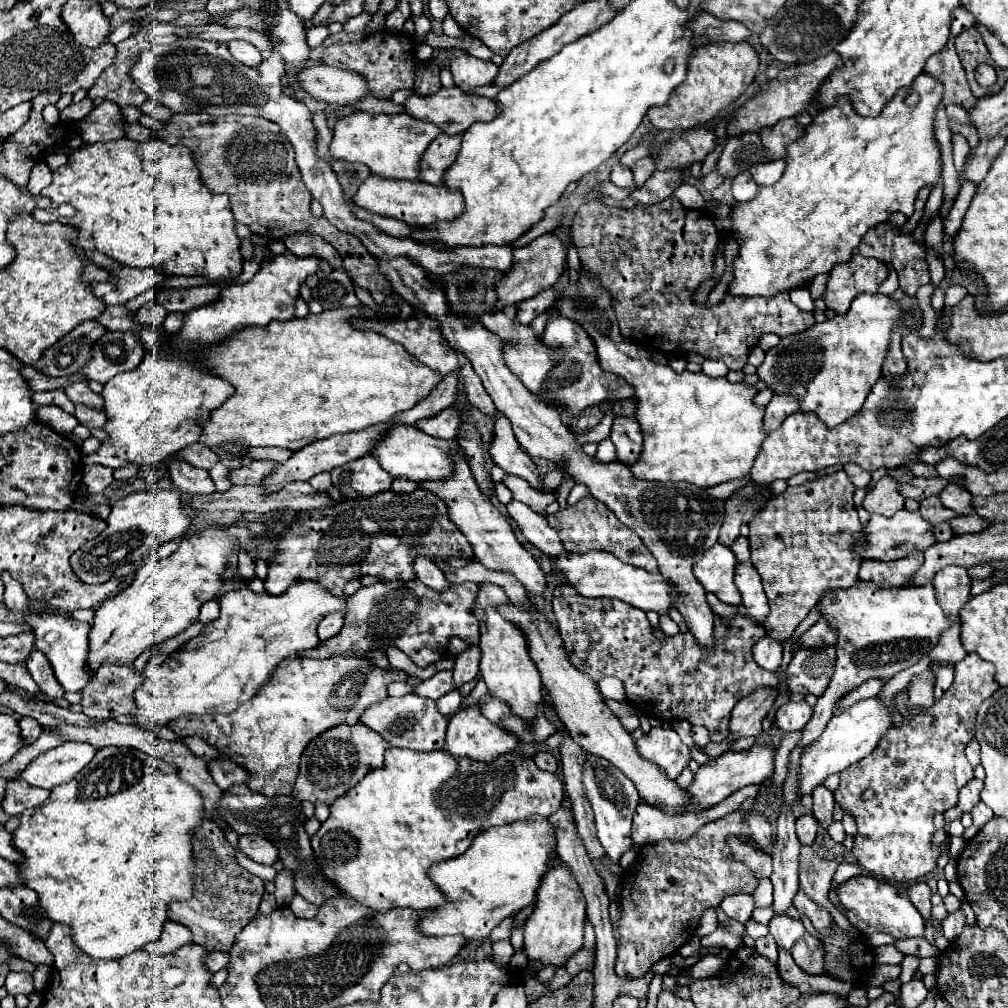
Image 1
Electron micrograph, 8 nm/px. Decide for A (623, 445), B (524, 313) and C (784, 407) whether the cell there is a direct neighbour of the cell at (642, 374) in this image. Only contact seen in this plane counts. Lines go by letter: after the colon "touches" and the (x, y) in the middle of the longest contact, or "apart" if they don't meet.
A: touches (642, 440)
B: touches (555, 297)
C: touches (762, 421)

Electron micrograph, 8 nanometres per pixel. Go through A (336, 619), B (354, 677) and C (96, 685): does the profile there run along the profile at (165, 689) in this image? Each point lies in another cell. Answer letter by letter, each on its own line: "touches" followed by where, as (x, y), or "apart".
A: touches (322, 619)
B: touches (238, 704)
C: touches (134, 692)

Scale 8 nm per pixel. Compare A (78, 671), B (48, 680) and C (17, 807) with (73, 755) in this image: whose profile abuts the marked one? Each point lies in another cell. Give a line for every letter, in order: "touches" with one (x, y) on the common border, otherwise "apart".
A: apart
B: apart
C: touches (34, 785)

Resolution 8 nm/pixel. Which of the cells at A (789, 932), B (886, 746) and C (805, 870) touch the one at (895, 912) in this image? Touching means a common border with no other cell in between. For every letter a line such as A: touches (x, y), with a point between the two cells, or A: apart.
A: apart
B: touches (877, 877)
C: touches (850, 922)

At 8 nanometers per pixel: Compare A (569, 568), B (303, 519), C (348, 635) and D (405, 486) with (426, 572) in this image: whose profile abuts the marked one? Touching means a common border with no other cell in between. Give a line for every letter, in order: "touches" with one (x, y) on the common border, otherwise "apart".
A: apart
B: touches (414, 560)
C: touches (430, 586)
D: apart

